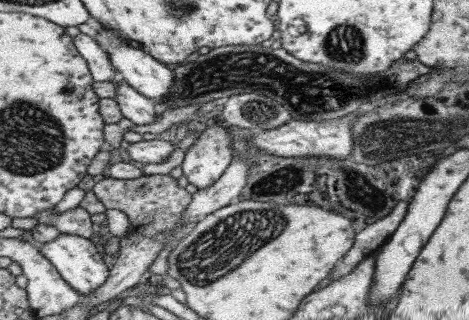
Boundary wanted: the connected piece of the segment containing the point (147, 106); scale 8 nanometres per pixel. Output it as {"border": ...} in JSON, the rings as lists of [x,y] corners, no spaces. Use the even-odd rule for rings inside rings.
{"border":[[[120,82],[115,83],[116,96],[114,102],[122,114],[122,118],[130,120],[133,124],[151,124],[155,122],[155,104],[138,94],[131,86]]]}

